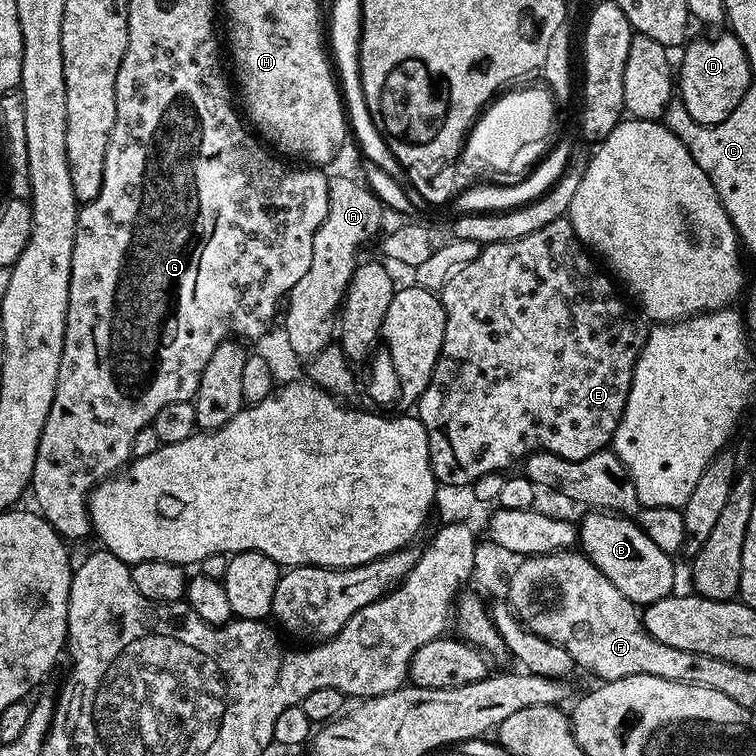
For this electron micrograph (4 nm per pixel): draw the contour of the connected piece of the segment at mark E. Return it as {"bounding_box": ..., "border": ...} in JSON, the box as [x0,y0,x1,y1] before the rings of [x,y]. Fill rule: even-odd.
{"bounding_box":[414,218,646,487],"border":[[[565,218],[550,222],[542,226],[542,230],[534,230],[534,234],[526,234],[522,238],[483,245],[472,262],[455,269],[444,283],[439,298],[444,303],[446,334],[442,338],[442,350],[438,354],[430,386],[426,386],[414,408],[415,415],[420,417],[422,426],[426,426],[428,431],[430,466],[440,484],[460,487],[473,485],[483,475],[491,472],[503,473],[511,464],[519,465],[533,452],[548,451],[564,459],[578,460],[607,449],[611,445],[612,435],[624,416],[624,407],[632,385],[632,371],[636,368],[640,351],[644,349],[646,328],[644,332],[645,321],[624,305],[625,297],[623,295],[620,297],[616,293],[617,285],[611,279],[608,281],[596,269],[595,262],[597,263],[586,251],[585,245],[576,237],[572,221]]]}

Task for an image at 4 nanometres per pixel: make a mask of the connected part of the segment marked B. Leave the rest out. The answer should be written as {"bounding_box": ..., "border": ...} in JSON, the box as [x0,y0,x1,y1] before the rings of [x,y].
{"bounding_box":[578,510,676,606],"border":[[[592,510],[587,514],[578,524],[579,547],[596,569],[622,590],[627,600],[637,606],[647,606],[673,595],[672,587],[676,584],[673,557],[660,550],[635,519],[611,511]]]}

